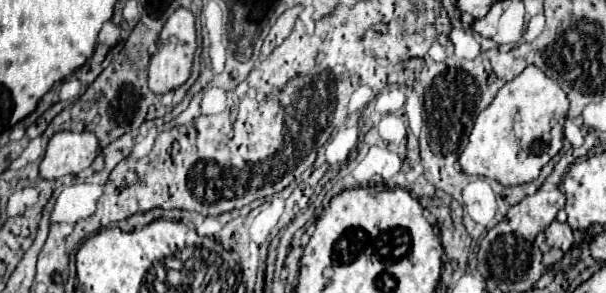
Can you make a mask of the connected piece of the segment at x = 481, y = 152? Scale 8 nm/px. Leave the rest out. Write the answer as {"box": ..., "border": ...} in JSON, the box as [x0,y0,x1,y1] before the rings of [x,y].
{"box":[459,66,569,186],"border":[[[527,66],[519,76],[509,80],[495,100],[477,116],[469,134],[469,144],[459,156],[461,170],[471,176],[485,176],[503,186],[533,182],[541,168],[563,146],[563,122],[569,100],[563,90],[551,82],[537,66]]]}

